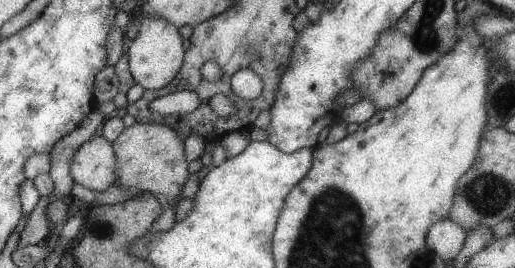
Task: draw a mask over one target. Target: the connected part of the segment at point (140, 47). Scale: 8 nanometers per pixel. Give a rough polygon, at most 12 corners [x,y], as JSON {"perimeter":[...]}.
{"perimeter":[[142,18],[126,50],[130,74],[158,90],[181,70],[182,40]]}

